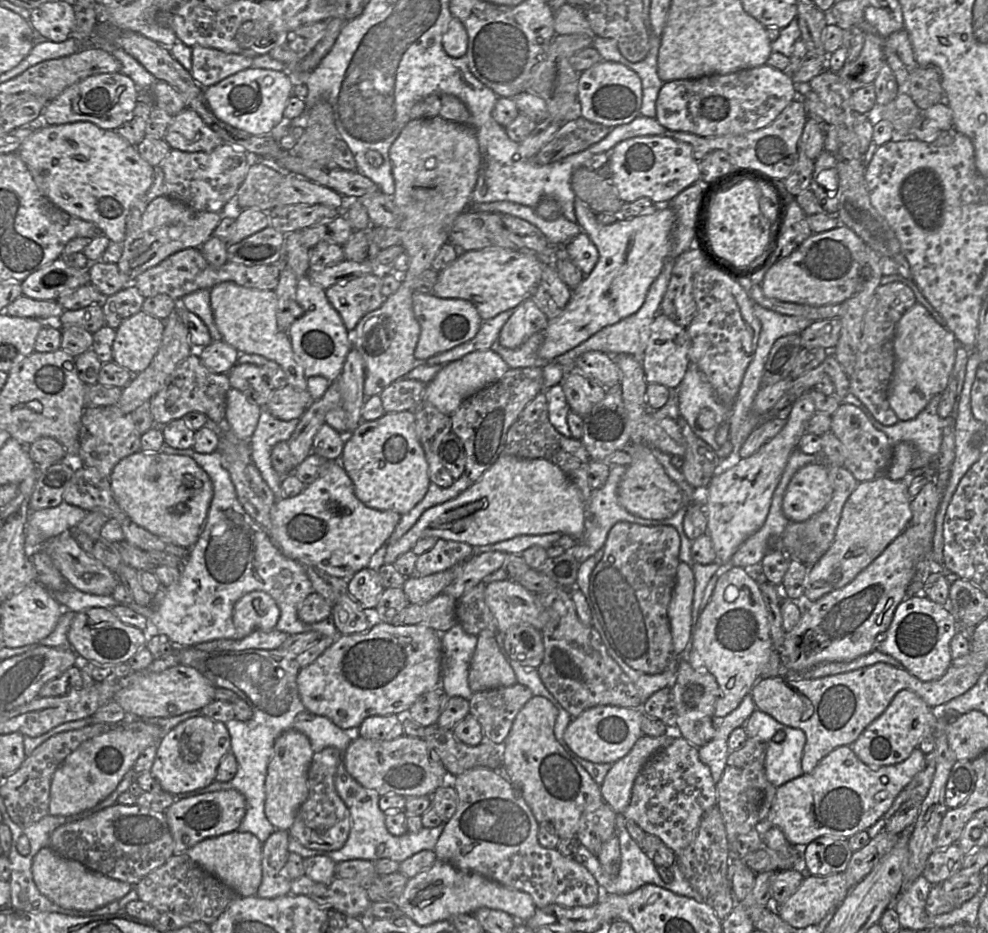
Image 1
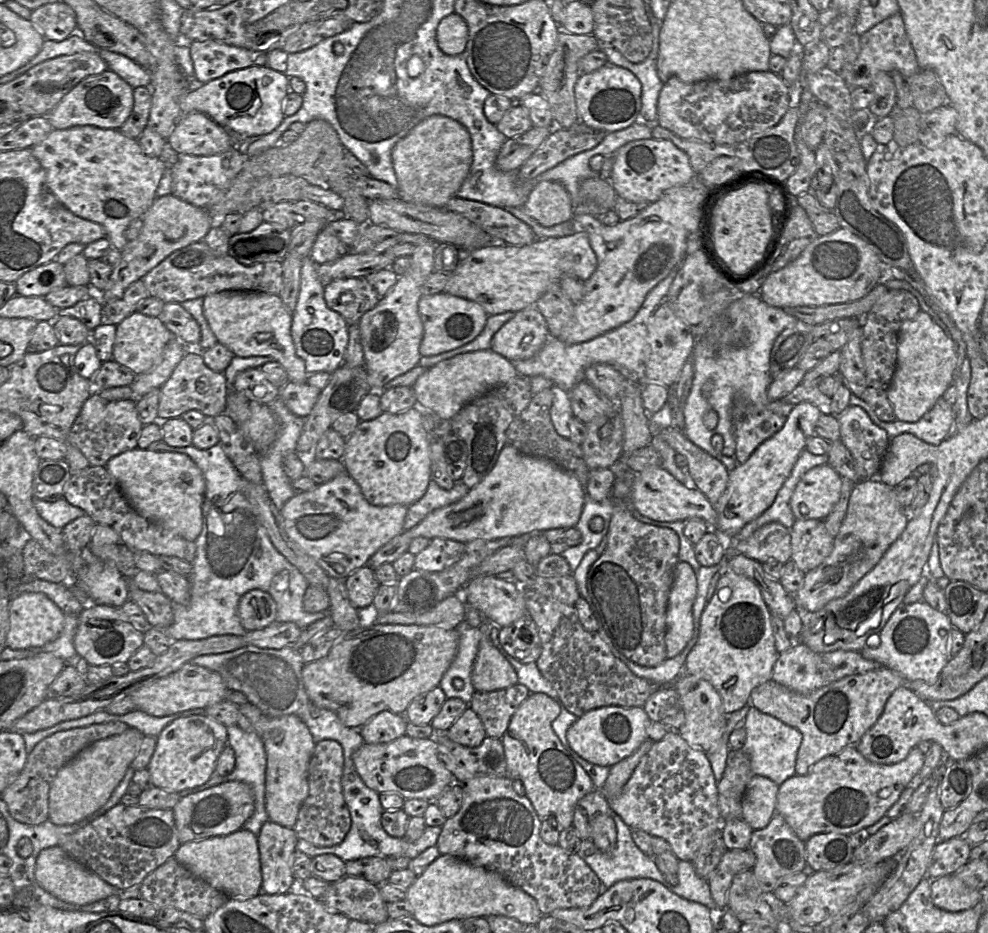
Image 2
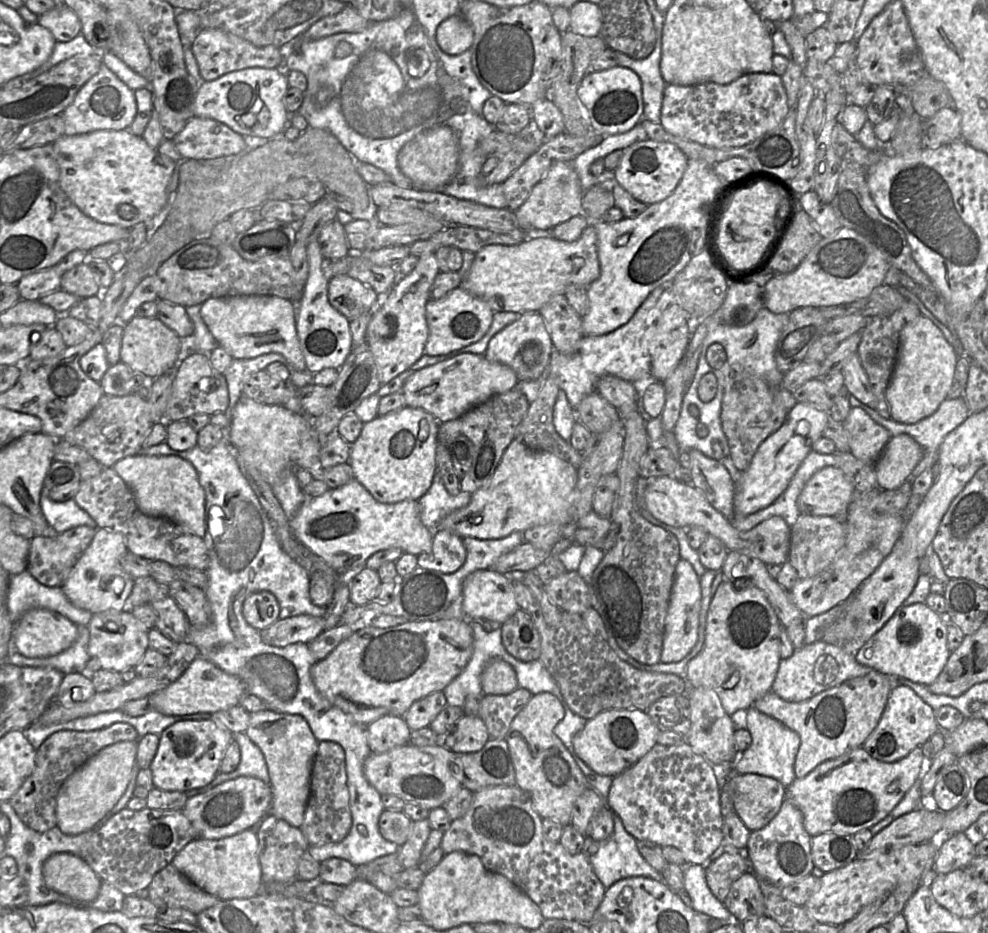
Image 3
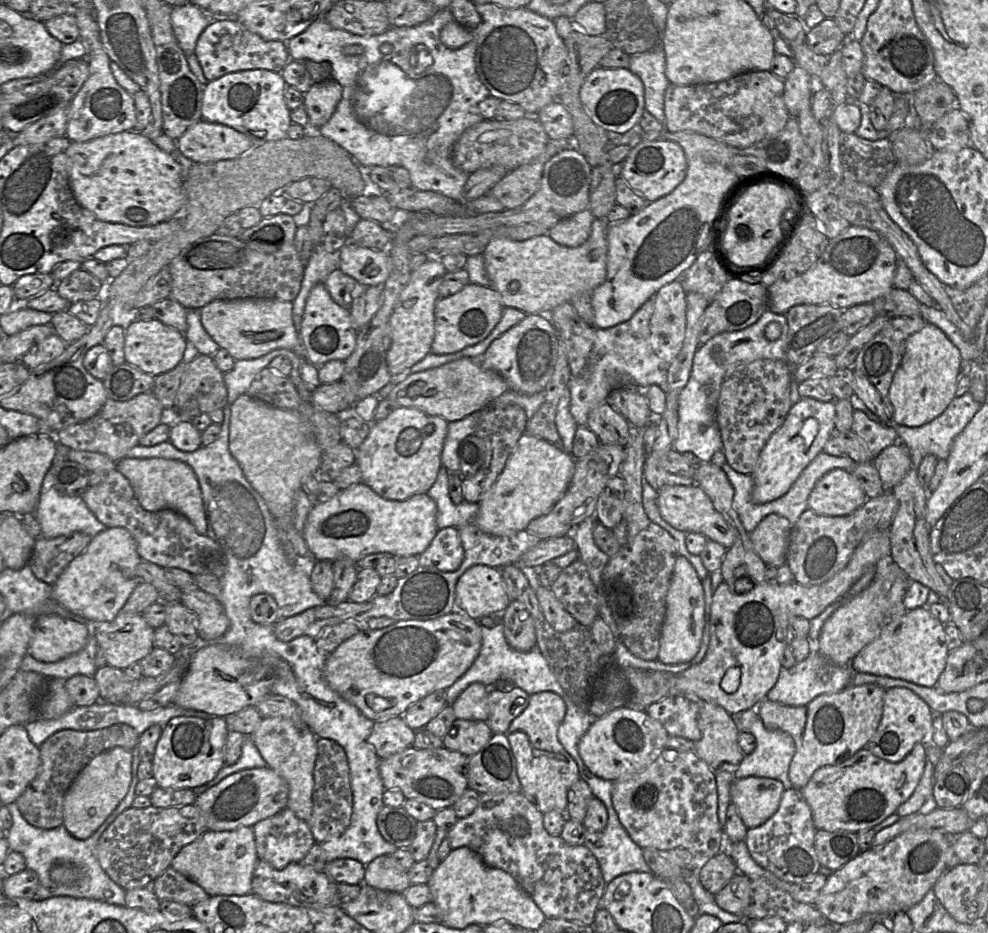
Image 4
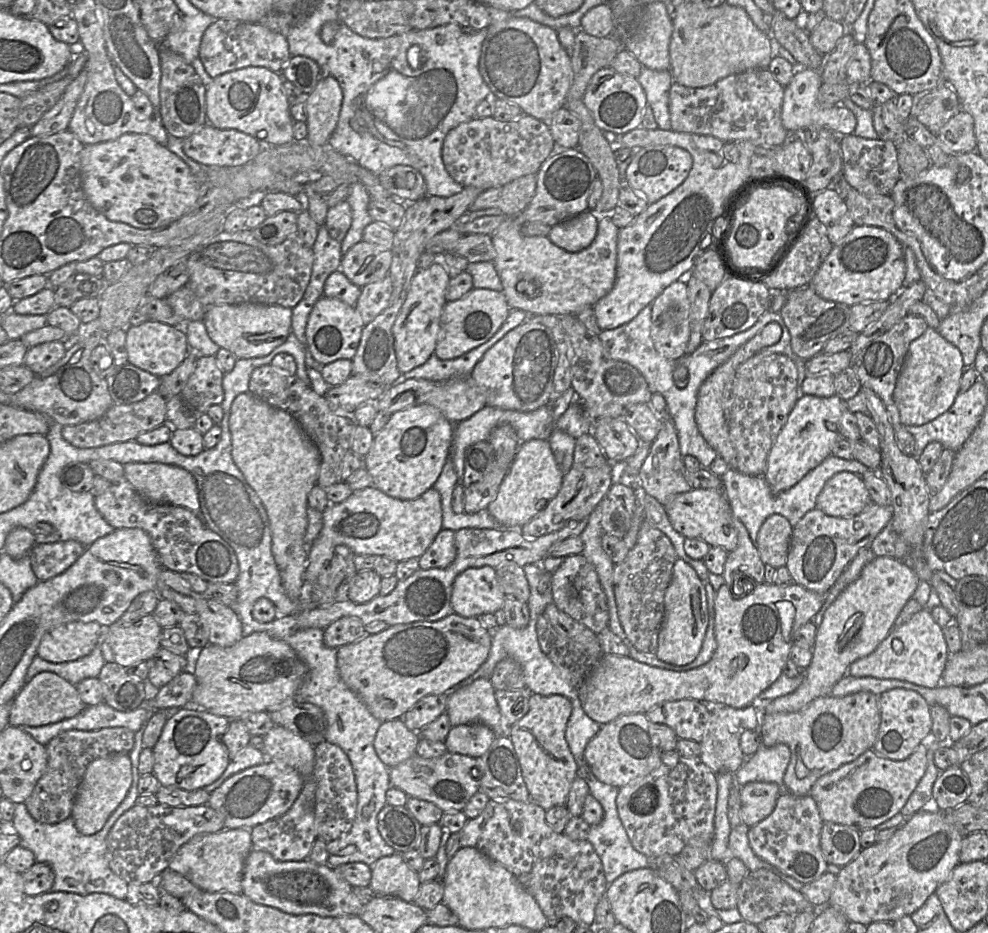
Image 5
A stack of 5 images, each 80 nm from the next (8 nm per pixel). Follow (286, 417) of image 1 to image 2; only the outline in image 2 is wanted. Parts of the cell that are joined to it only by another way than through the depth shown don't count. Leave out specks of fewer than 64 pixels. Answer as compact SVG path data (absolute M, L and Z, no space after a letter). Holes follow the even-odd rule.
M288 381L280 389L279 397L290 412L306 418L312 411L320 393L321 390L307 383Z

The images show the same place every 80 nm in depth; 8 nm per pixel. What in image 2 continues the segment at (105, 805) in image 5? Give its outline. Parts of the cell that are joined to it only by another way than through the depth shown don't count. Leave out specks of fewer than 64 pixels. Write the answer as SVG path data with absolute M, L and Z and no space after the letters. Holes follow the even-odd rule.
M129 727L120 735L98 740L79 752L58 771L51 784L48 820L59 826L71 825L99 810L124 778L143 739L139 730Z

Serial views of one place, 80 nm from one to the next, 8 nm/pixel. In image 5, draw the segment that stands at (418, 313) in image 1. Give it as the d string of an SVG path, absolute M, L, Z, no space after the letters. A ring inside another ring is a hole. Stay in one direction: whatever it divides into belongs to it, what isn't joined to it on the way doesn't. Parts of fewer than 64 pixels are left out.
M473 288L455 301L447 301L440 319L435 355L450 360L469 352L489 340L508 317L510 307L502 291Z

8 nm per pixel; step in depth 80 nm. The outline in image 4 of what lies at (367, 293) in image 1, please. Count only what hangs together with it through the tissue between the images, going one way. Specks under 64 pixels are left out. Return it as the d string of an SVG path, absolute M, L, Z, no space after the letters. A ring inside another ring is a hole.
M339 269L333 270L323 284L332 299L347 310L350 310L353 302L359 298L368 287Z

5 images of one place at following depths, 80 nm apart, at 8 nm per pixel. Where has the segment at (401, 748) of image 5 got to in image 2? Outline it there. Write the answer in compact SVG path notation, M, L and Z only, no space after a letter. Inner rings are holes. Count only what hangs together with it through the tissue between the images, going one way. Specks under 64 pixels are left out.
M382 711L359 728L364 743L383 744L406 735L407 720L404 715Z

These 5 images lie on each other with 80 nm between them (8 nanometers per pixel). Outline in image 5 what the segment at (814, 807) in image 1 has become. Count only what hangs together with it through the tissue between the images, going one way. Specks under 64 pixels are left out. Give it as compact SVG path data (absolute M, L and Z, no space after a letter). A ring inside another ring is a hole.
M920 743L907 759L897 761L867 750L856 760L821 776L808 795L817 803L824 822L847 825L859 831L875 828L900 813L925 774L927 752L927 746Z

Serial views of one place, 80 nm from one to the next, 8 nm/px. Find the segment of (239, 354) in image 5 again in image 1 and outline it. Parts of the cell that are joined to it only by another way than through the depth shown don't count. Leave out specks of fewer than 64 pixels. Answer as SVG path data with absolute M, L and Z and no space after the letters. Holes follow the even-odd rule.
M231 281L221 282L210 289L210 306L222 340L240 353L258 354L276 362L283 369L288 385L296 390L307 389L307 378L292 349L288 332L278 327L277 296L274 290L248 288Z

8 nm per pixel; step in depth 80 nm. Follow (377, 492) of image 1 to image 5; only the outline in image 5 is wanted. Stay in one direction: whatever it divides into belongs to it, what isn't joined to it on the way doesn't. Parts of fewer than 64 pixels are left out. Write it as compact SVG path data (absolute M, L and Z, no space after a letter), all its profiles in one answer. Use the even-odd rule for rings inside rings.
M421 404L394 412L386 425L374 435L373 443L363 458L372 486L386 495L412 500L433 487L450 456L454 427L435 407Z

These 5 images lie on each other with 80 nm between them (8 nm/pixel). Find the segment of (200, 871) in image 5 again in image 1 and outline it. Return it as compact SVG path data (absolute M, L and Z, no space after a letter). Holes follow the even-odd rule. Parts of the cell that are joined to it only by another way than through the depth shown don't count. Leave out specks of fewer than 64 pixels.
M233 831L202 840L185 854L231 887L238 896L252 897L257 894L262 881L262 847L263 843L252 833Z

